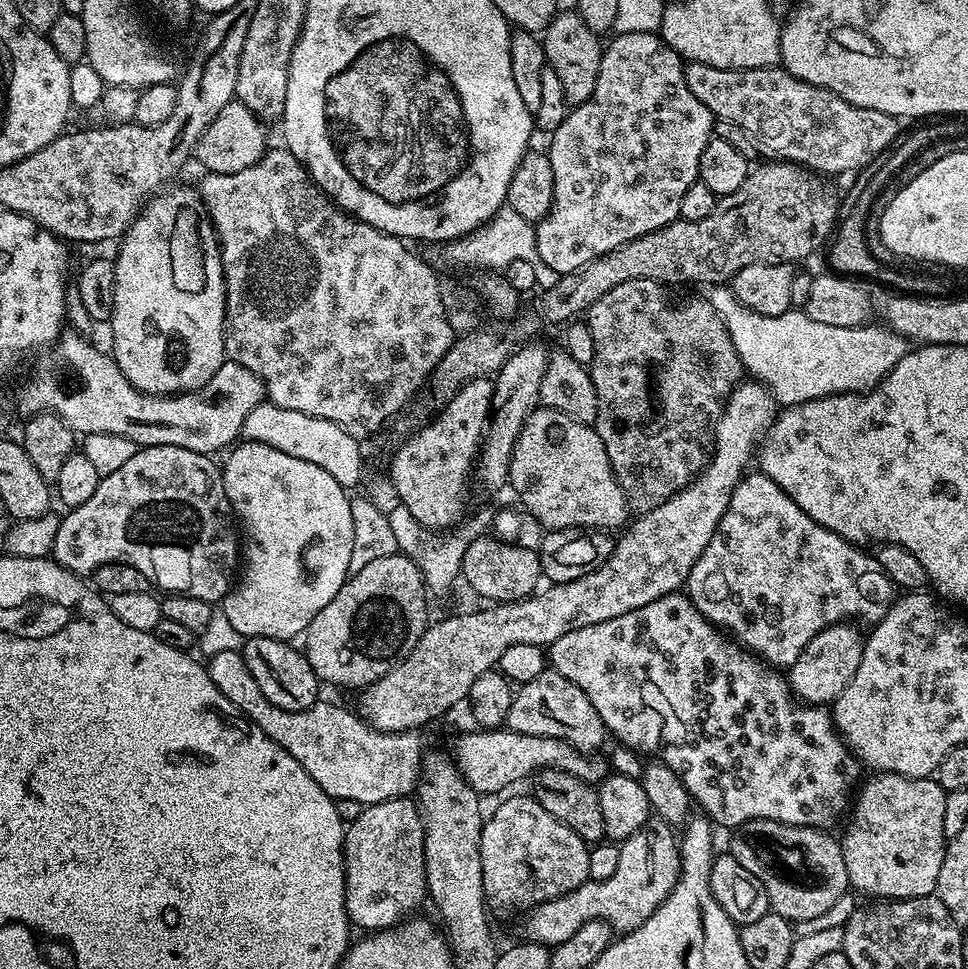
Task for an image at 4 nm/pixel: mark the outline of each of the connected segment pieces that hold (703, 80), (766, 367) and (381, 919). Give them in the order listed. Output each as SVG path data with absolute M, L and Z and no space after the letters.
M689 61L685 65L684 77L690 92L710 110L713 117L734 122L746 130L761 155L776 154L778 156L775 157L783 161L805 166L818 174L842 174L860 170L876 158L878 160L899 137L900 122L897 117L878 110L867 110L866 107L856 107L832 91L802 82L782 66L734 69Z
M728 286L709 287L706 298L722 318L730 334L730 342L734 342L734 350L738 350L738 358L744 363L745 373L763 384L780 406L808 403L823 396L840 396L843 392L863 394L882 383L910 350L909 341L887 326L876 325L876 322L869 322L862 328L826 326L826 322L814 322L814 318L810 318L803 310L763 316L742 306Z
M412 798L383 800L364 806L358 818L344 830L344 897L346 914L353 925L369 933L395 928L411 908L425 903L428 883L424 877L424 822L417 801Z

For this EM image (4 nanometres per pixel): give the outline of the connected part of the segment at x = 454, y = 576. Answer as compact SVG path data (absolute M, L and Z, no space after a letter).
M399 504L388 513L387 518L399 551L414 561L424 579L425 587L432 590L432 588L450 588L456 580L459 581L462 558L465 557L470 542L489 533L491 525L496 519L496 513L495 507L484 507L472 518L465 517L459 523L460 534L446 538L440 537L443 535L435 534L431 529L424 528L404 504Z

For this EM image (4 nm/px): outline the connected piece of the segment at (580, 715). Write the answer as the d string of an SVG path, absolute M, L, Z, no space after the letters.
M545 670L533 681L528 681L515 689L506 724L513 732L562 738L585 754L600 750L604 744L604 736L606 737L602 718L598 718L598 710L594 710L590 698L586 698L584 691L574 686L570 678L562 678L562 674L551 670Z

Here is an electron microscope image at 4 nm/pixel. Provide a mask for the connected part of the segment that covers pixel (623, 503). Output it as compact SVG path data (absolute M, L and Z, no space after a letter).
M543 406L529 413L516 439L508 471L509 487L516 492L527 512L547 531L578 528L614 532L621 529L630 518L628 500L621 489L613 468L609 464L601 436L587 424L576 423L560 411Z

